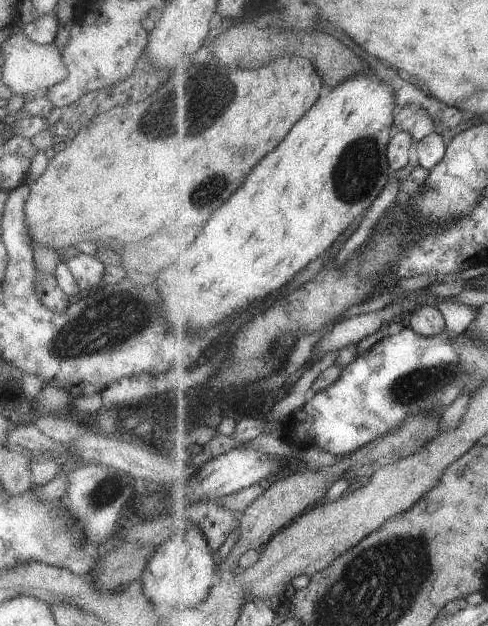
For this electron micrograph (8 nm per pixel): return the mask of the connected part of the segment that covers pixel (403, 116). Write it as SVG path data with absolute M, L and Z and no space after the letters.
M406 105L396 115L394 121L395 132L408 131L418 143L435 132L436 123L429 111L418 105Z

